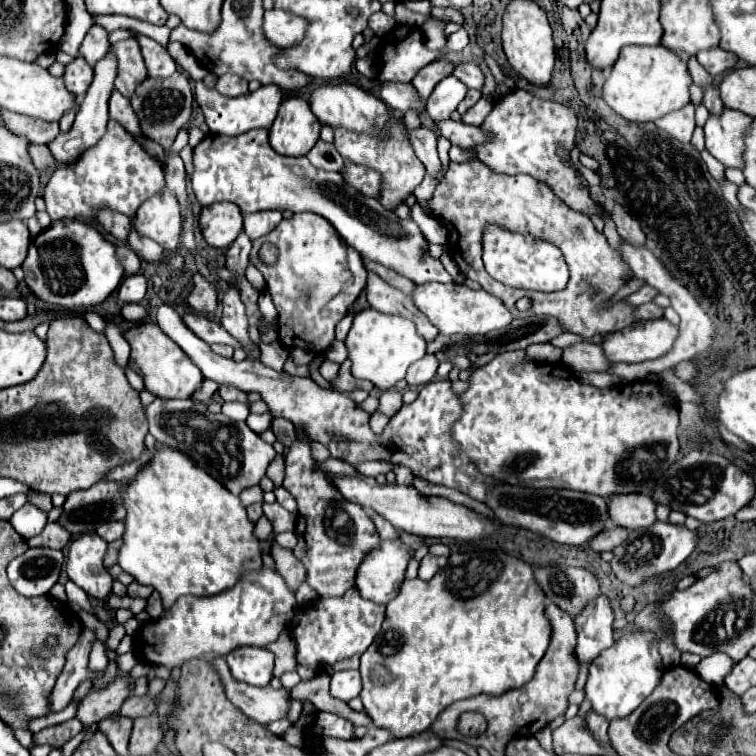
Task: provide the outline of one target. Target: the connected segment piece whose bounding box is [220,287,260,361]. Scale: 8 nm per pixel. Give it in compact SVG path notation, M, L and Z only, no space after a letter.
M232 287L224 295L222 305L224 305L224 311L222 311L220 325L246 349L248 361L258 361L260 359L260 347L256 341L250 339L250 333L248 333L250 323L248 323L244 303L240 301L240 295L236 295L236 291L232 291Z

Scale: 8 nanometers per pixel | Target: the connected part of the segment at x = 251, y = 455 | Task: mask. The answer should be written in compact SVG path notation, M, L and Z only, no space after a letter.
M154 399L144 407L144 413L150 425L150 433L158 443L188 455L194 463L198 463L198 467L220 481L232 495L240 495L244 489L260 485L260 479L266 475L266 467L276 455L272 445L264 443L246 423L232 421L222 413L214 415L208 411L206 403L196 399Z

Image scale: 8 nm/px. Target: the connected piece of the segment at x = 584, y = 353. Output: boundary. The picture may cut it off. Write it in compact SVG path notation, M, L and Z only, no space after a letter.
M594 343L572 345L572 347L564 349L562 359L576 373L582 373L582 371L608 371L612 367L612 361L606 357L602 345L594 345Z

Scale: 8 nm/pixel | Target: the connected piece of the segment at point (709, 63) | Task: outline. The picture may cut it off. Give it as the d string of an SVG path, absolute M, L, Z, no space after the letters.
M712 47L706 51L700 51L698 55L698 63L712 75L712 77L720 77L722 73L730 71L736 65L736 55L724 51L722 47Z

